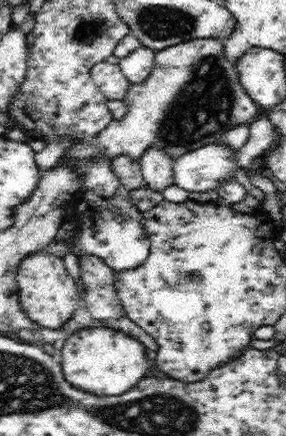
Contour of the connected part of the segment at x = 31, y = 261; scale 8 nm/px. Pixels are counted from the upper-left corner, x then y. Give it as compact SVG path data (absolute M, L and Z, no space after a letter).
M48 249L26 255L17 270L19 298L26 315L50 329L61 327L74 314L74 310L84 305L82 294L76 289L76 282L64 267L64 260L53 255Z

